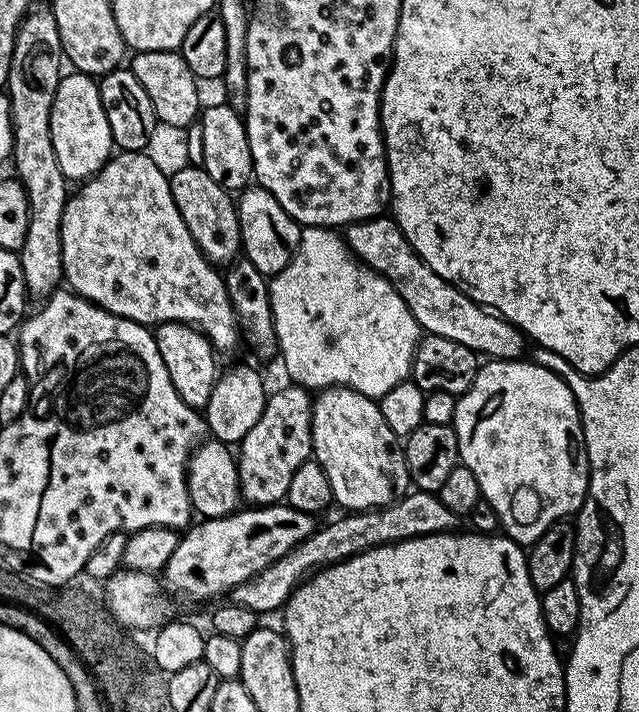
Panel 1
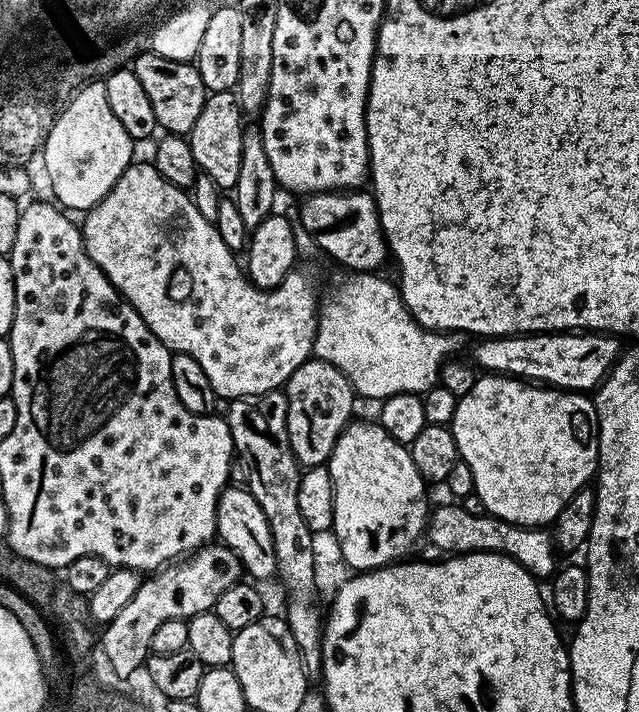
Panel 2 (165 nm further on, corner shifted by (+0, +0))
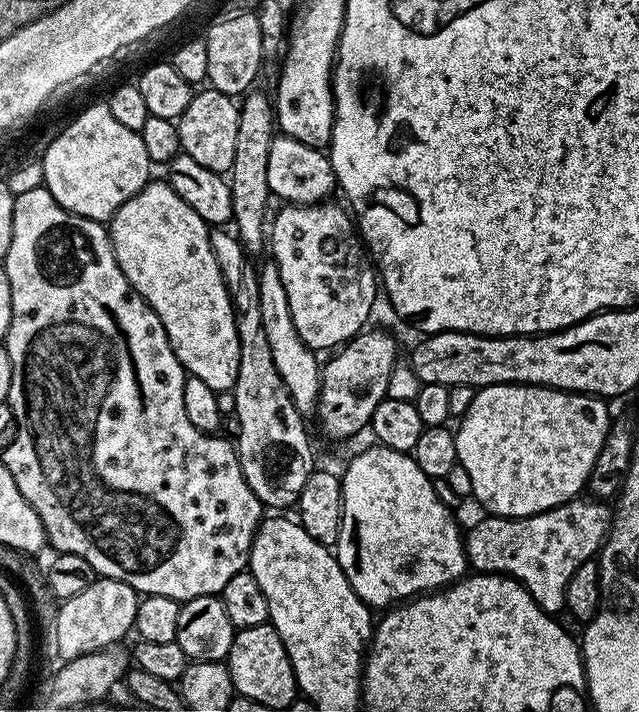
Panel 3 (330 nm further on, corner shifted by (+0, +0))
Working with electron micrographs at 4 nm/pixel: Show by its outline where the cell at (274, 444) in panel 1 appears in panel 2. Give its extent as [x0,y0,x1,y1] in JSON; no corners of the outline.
[282,358,358,469]

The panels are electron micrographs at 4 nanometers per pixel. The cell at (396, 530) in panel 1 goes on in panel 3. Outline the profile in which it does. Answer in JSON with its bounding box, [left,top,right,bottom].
[464,498,613,614]

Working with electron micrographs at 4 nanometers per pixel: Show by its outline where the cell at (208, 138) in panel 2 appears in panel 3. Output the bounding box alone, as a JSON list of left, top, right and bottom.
[175,86,240,174]

